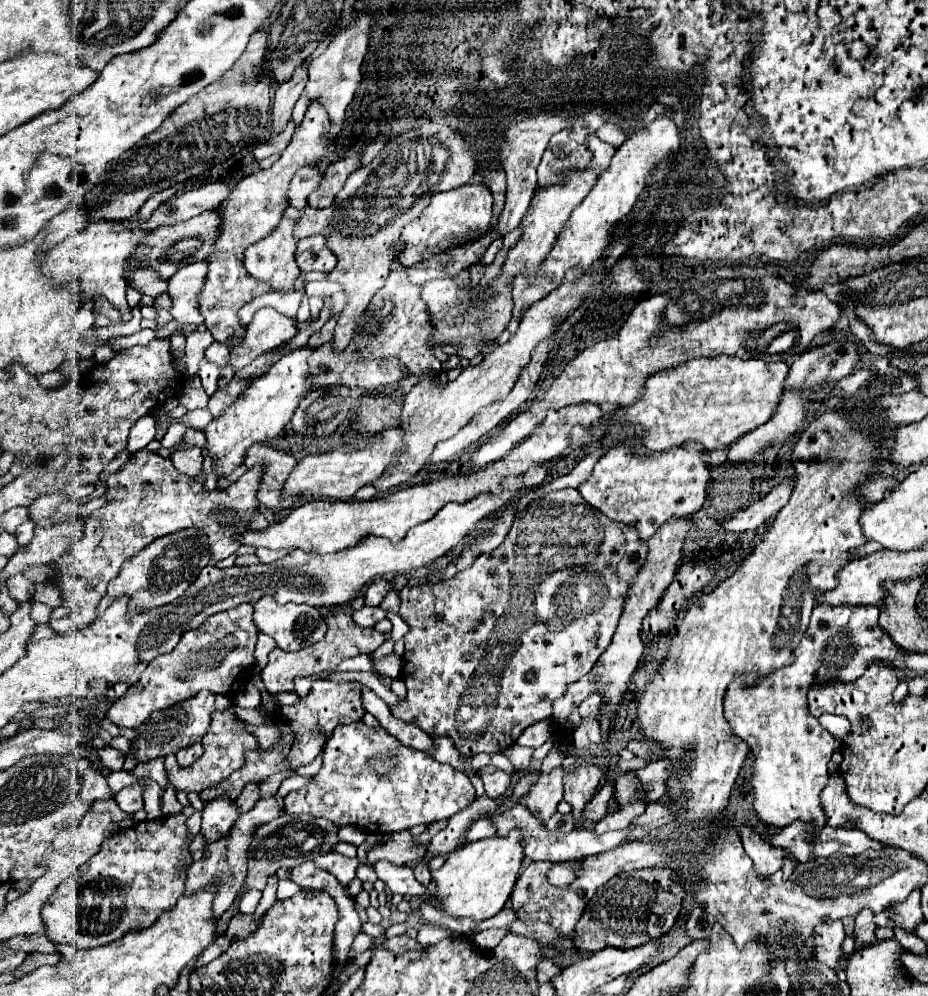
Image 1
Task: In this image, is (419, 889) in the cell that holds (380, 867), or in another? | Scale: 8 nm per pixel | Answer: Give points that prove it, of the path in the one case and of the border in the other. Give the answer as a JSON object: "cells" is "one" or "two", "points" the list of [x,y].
{"cells":"one","points":[[410,876],[413,884]]}

